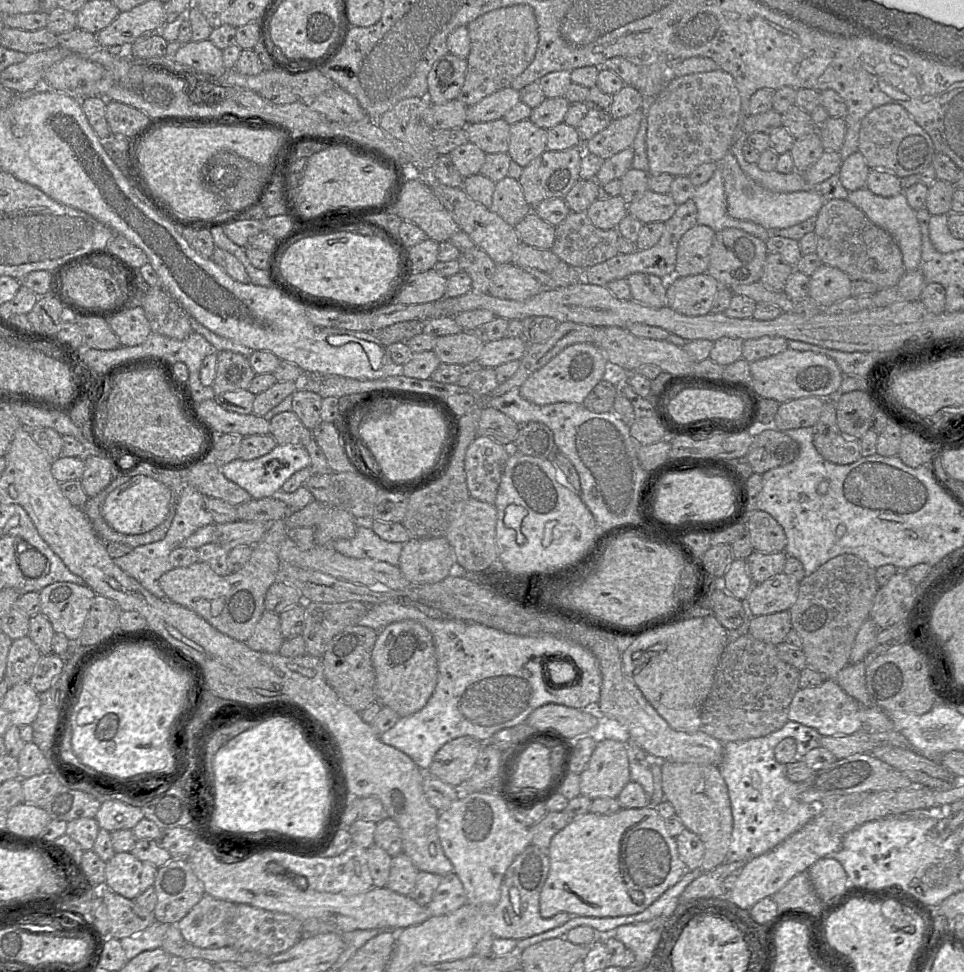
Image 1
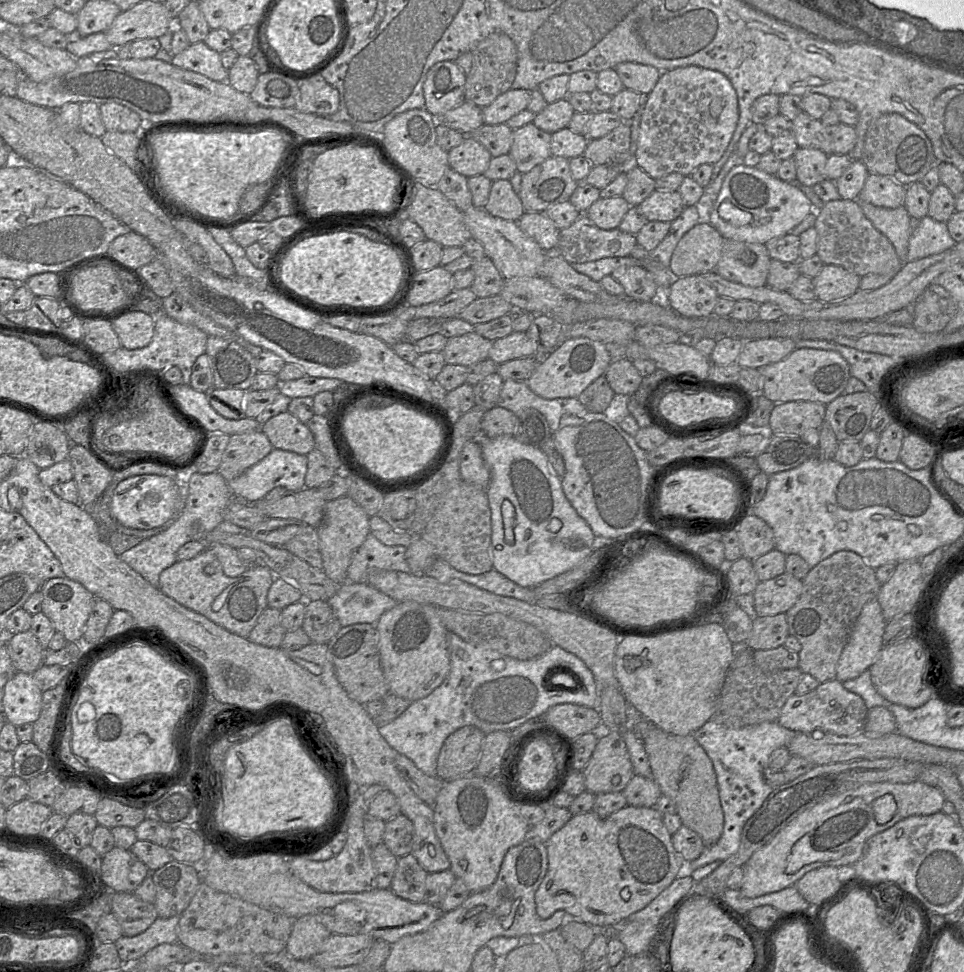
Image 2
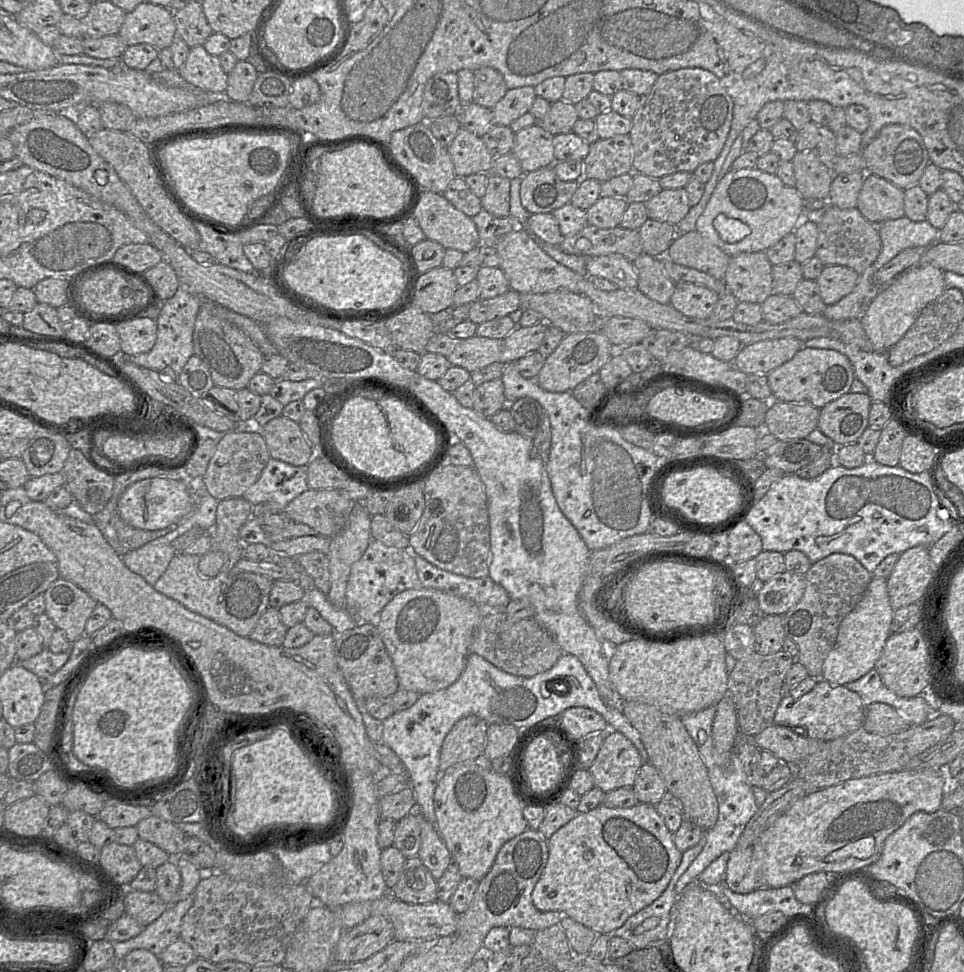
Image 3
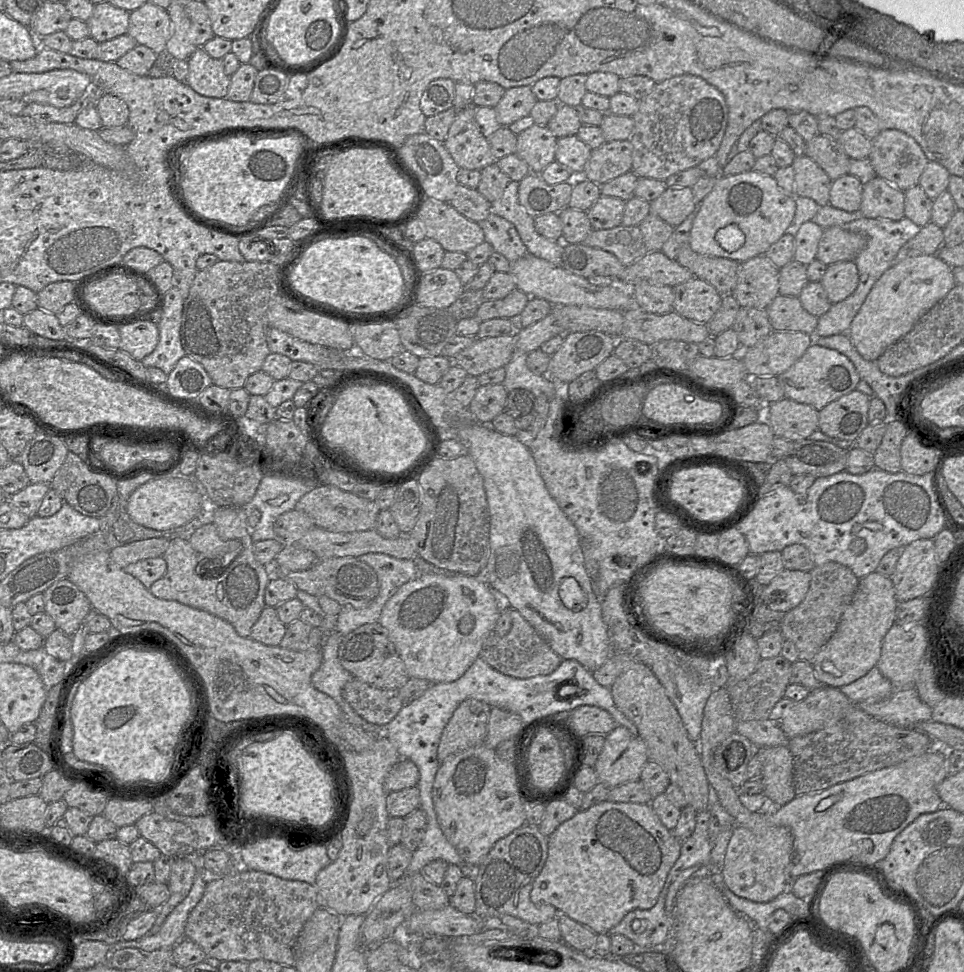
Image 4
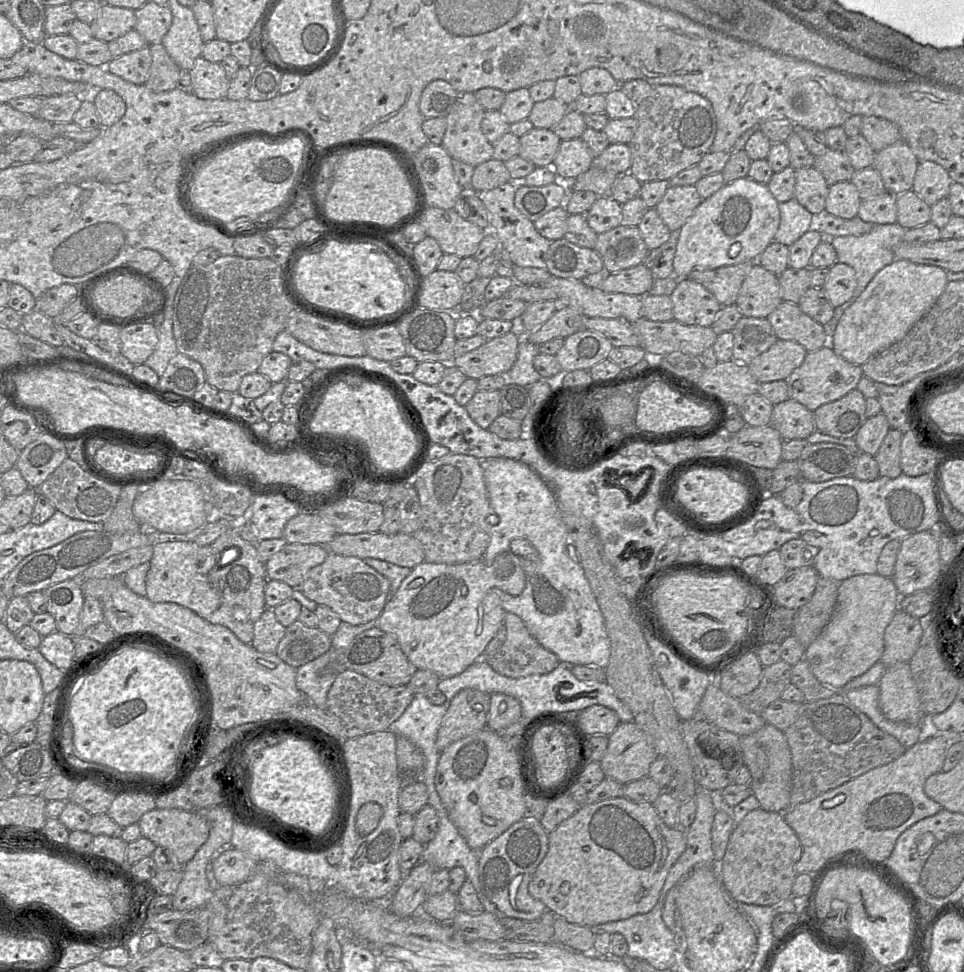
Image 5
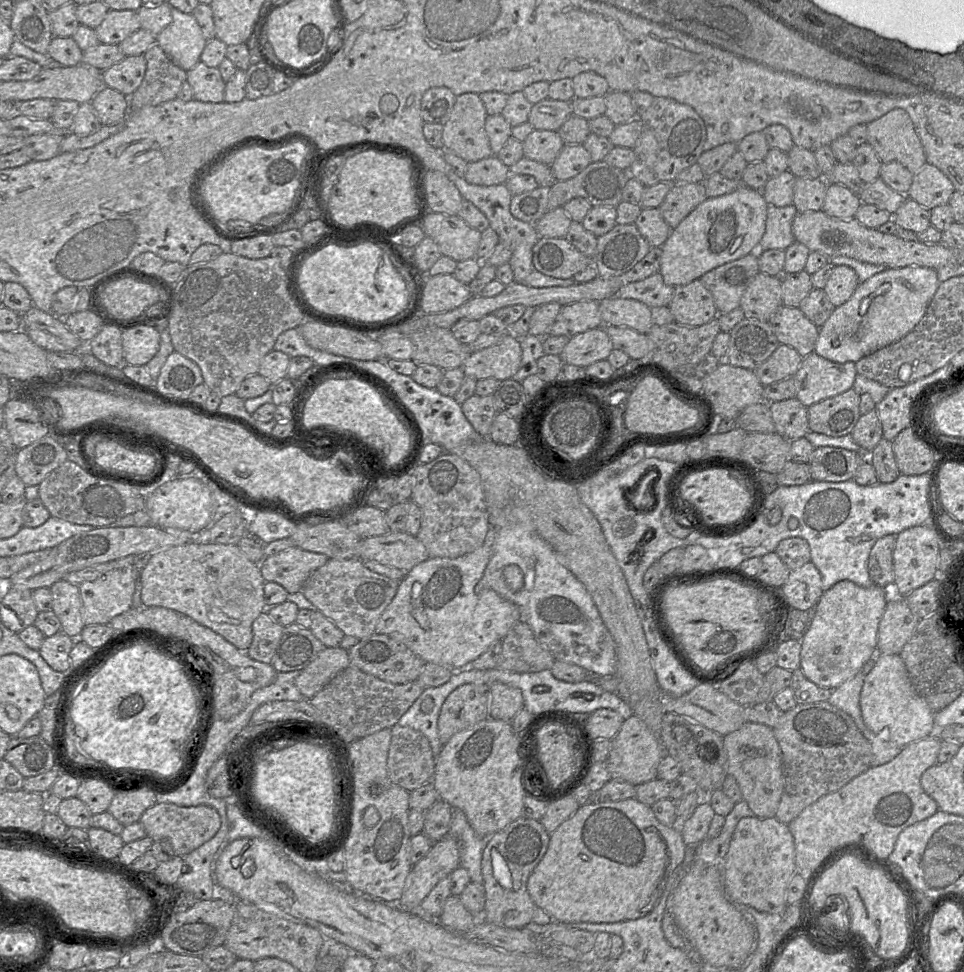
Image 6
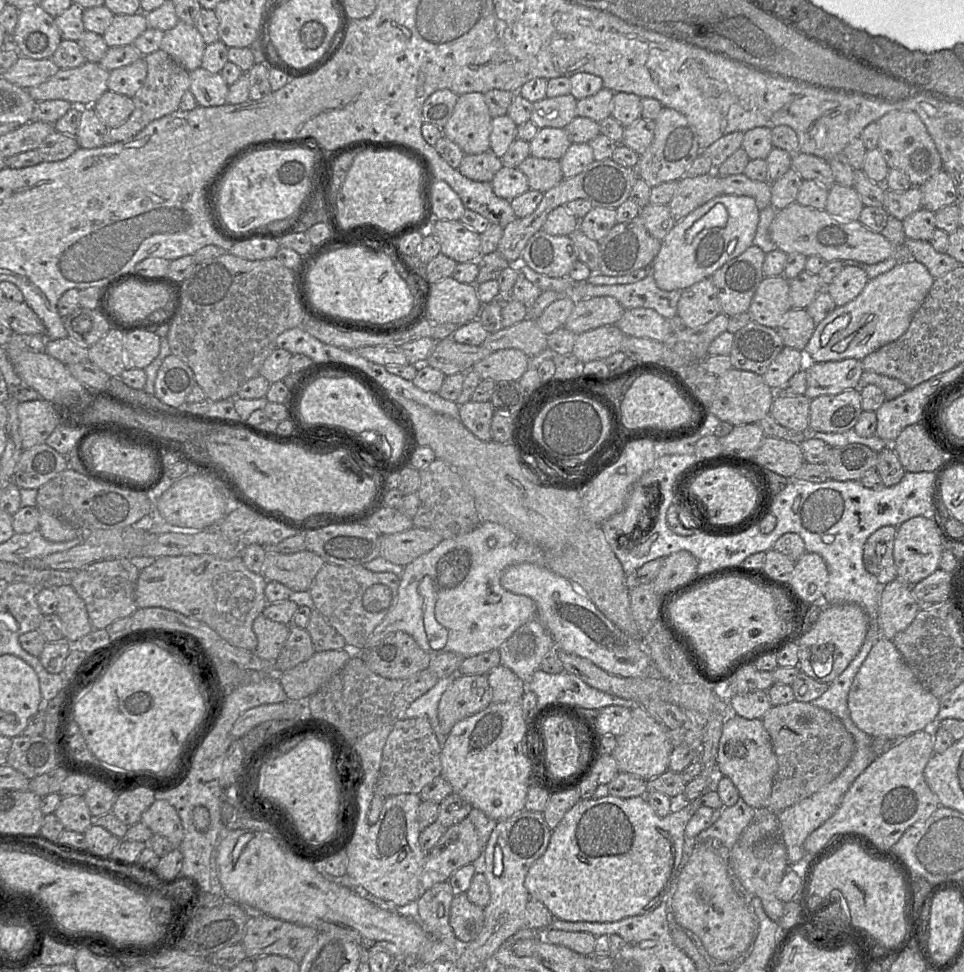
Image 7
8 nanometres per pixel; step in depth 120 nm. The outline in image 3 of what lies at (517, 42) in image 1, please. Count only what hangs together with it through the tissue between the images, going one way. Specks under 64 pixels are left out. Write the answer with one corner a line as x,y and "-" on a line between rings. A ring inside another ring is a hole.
481,67
473,72
473,102
481,107
492,109
508,90
502,74
490,67

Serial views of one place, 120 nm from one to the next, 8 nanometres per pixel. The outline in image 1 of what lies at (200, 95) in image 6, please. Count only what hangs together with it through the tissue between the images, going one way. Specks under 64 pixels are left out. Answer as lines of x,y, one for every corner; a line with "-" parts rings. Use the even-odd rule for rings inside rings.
209,39
189,41
177,50
174,60
190,66
204,75
221,77
228,70
223,62
223,50
217,48

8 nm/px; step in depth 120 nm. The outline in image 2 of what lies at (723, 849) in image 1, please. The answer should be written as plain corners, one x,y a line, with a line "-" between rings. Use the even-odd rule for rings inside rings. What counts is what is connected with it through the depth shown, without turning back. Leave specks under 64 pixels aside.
646,719
634,720
634,732
644,745
652,778
660,788
661,794
670,798
676,806
676,814
680,817
682,825
697,833
705,847
714,845
723,833
724,814
720,802
716,773
711,759
701,745
692,735
678,736
669,734

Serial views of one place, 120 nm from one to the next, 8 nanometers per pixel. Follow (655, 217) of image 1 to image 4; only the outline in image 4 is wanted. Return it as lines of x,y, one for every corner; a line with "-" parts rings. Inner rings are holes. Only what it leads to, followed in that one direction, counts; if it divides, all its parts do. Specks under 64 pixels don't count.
666,188
650,202
650,214
675,228
693,212
695,206
692,188

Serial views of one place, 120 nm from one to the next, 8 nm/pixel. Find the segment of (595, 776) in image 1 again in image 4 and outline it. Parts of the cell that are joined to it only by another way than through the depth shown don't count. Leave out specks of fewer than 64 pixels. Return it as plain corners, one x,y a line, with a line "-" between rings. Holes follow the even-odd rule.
616,725
606,735
593,768
598,783
612,789
627,782
640,781
641,773
648,761
643,740
622,725

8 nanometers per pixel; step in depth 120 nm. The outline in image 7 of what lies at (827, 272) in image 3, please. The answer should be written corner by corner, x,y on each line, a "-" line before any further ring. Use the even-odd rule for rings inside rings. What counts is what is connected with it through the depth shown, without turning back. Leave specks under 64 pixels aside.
844,266
840,273
826,286
836,306
844,306
855,299
869,281
866,272
855,266

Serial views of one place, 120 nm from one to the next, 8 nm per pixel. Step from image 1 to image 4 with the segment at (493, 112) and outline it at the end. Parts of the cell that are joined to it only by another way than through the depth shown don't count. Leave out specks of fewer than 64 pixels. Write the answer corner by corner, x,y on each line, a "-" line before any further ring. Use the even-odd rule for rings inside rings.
519,86
506,90
495,107
498,122
502,127
508,127
530,115
537,101
531,86

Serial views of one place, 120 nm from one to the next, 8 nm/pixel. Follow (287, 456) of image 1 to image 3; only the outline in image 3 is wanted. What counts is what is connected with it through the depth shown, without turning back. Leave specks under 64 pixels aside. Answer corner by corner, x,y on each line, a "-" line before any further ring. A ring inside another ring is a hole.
271,458
243,498
252,506
262,502
272,504
269,514
276,514
282,513
293,499
308,489
307,465
293,466

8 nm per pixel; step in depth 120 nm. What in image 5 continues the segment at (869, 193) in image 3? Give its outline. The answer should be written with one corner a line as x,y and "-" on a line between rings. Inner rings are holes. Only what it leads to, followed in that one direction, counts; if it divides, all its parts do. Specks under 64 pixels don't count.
885,192
872,199
862,200
858,217
873,224
893,224
897,222
897,195

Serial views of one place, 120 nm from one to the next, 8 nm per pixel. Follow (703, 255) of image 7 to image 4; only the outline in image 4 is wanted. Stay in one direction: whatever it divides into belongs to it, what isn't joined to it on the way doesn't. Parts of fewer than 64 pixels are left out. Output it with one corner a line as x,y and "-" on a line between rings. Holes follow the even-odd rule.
754,170
732,176
720,175
712,191
700,203
699,211
693,220
688,244
698,254
742,263
757,256
764,256
770,246
787,233
795,210
795,195
785,193
774,177

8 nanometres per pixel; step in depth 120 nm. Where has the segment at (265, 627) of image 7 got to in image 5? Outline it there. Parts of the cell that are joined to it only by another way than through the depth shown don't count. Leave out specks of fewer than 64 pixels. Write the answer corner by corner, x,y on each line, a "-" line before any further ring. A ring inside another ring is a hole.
266,609
254,624
251,646
258,652
276,654
286,628
277,620
272,609

